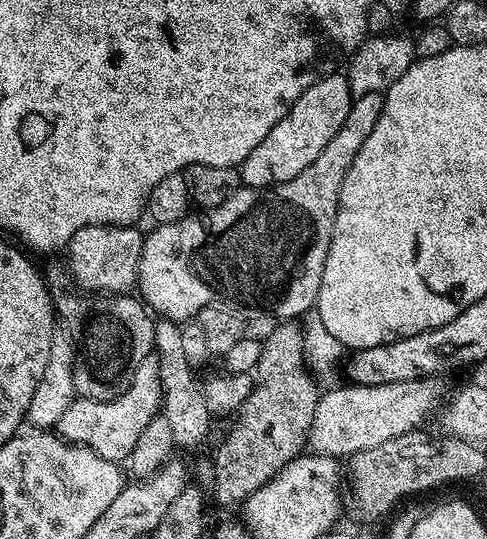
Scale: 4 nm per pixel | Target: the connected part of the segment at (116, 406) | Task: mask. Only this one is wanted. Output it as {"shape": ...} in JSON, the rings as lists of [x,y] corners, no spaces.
{"shape":[[[151,356],[145,358],[140,368],[134,373],[130,386],[119,398],[107,402],[91,398],[75,397],[74,403],[60,416],[56,433],[80,446],[87,446],[92,452],[104,456],[104,460],[112,460],[119,464],[129,459],[140,432],[148,427],[149,421],[160,414],[162,409],[162,381],[158,371],[158,359]]]}

